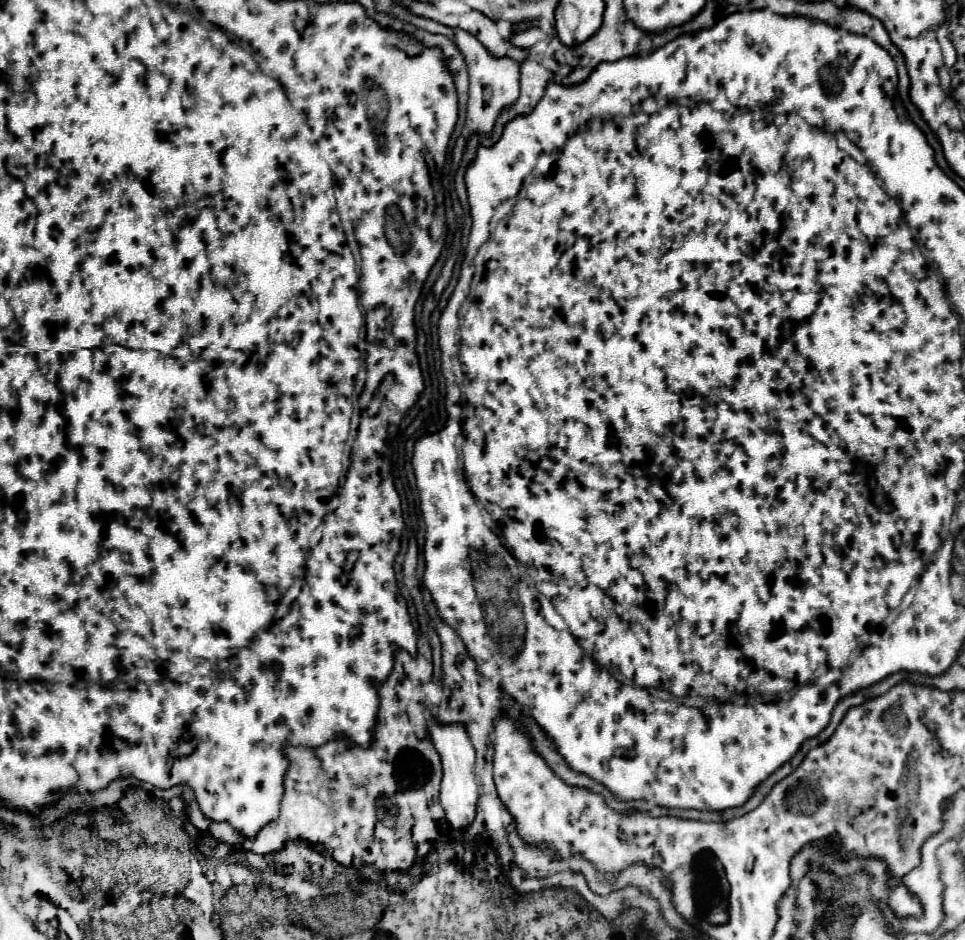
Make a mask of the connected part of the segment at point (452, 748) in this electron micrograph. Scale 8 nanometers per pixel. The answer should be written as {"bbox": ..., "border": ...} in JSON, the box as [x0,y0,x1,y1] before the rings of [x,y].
{"bbox":[429,719,479,829],"border":[[[435,719],[429,721],[431,741],[441,755],[443,763],[443,781],[441,781],[441,805],[445,809],[447,821],[453,829],[467,829],[477,813],[477,799],[479,799],[479,785],[473,773],[475,767],[475,749],[471,747],[471,739],[467,739],[467,731],[463,727],[439,727]]]}

